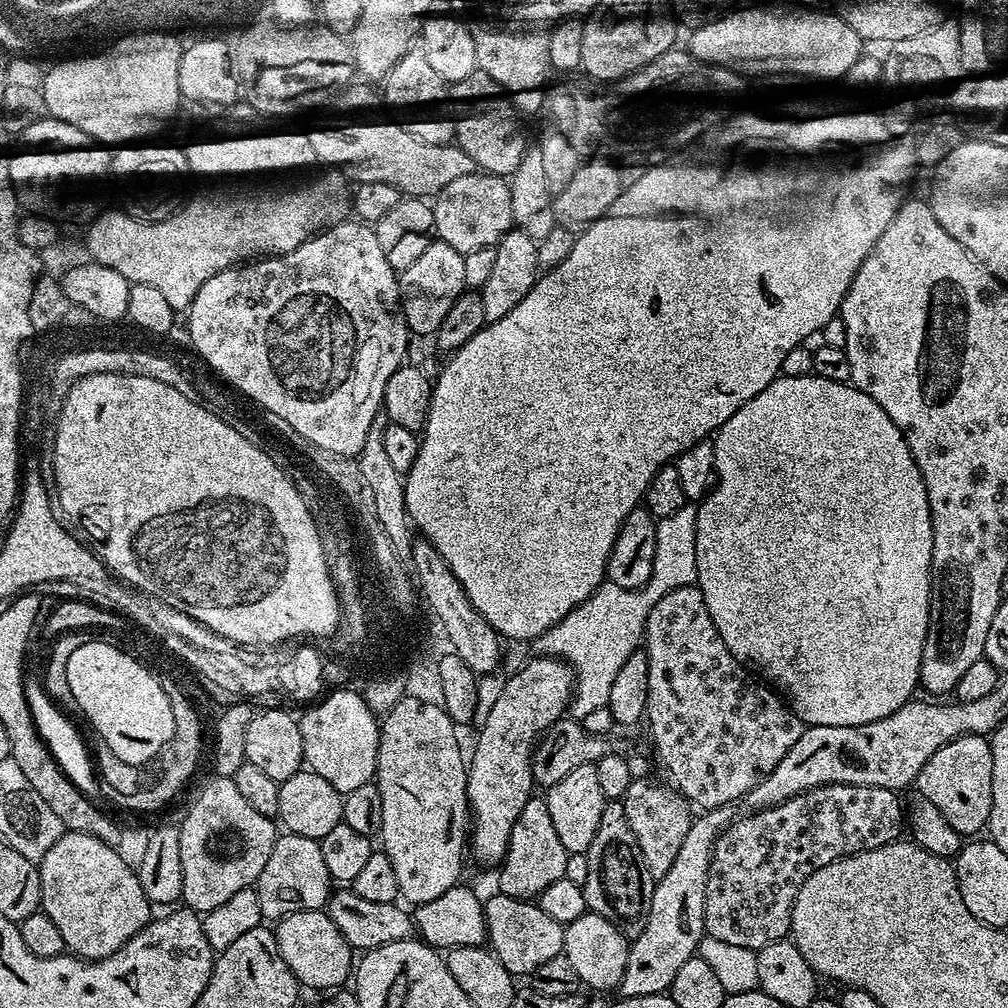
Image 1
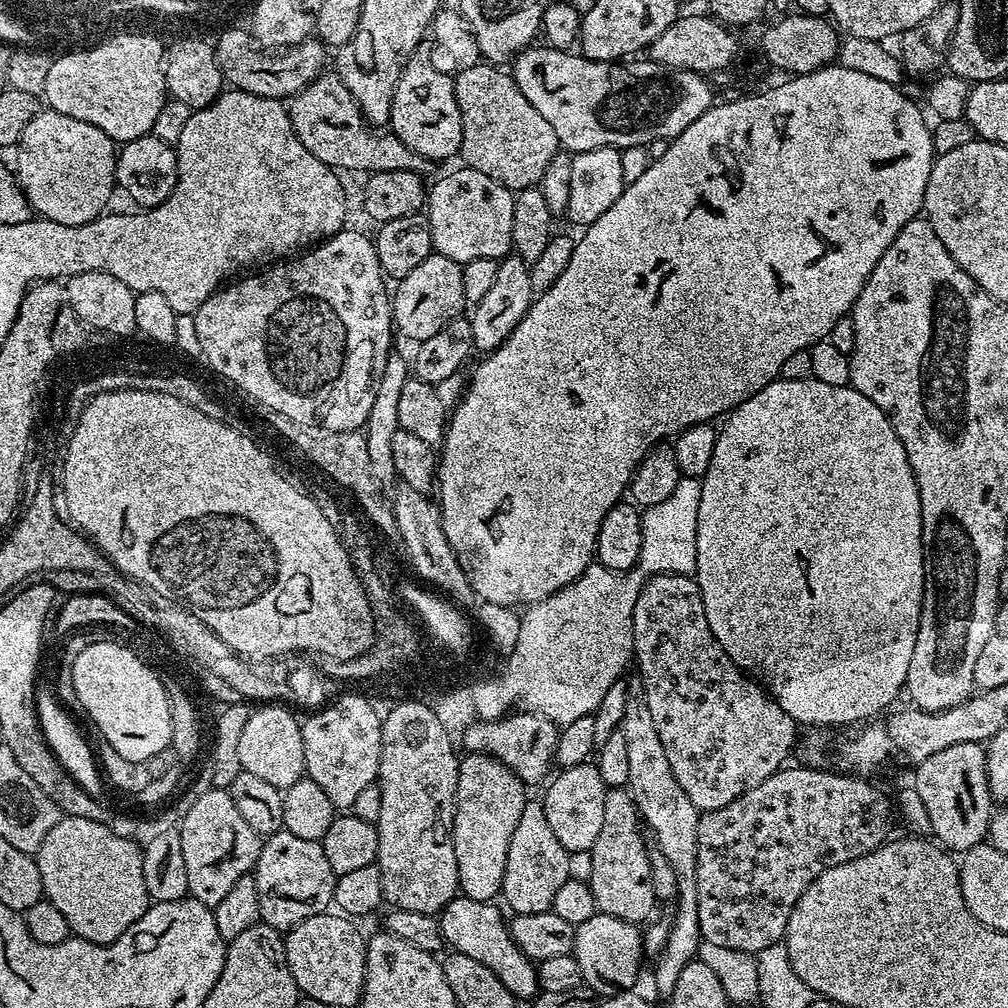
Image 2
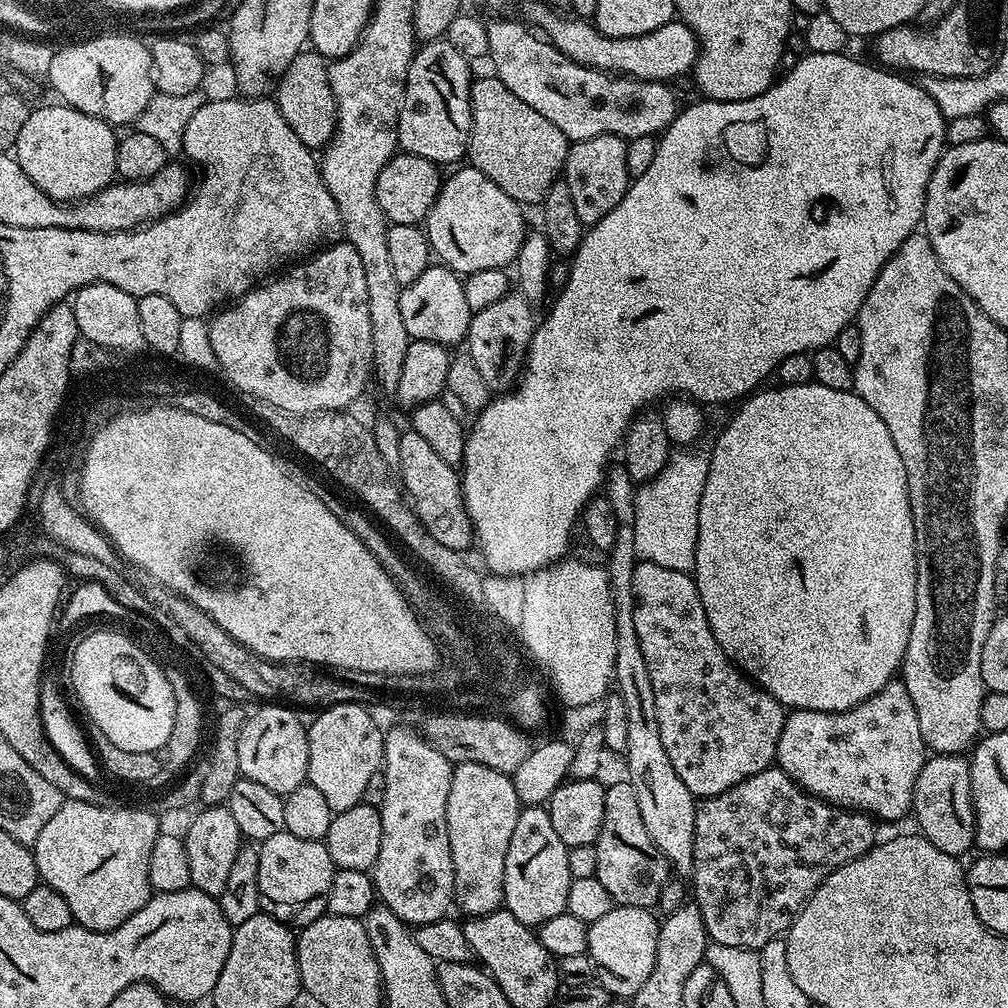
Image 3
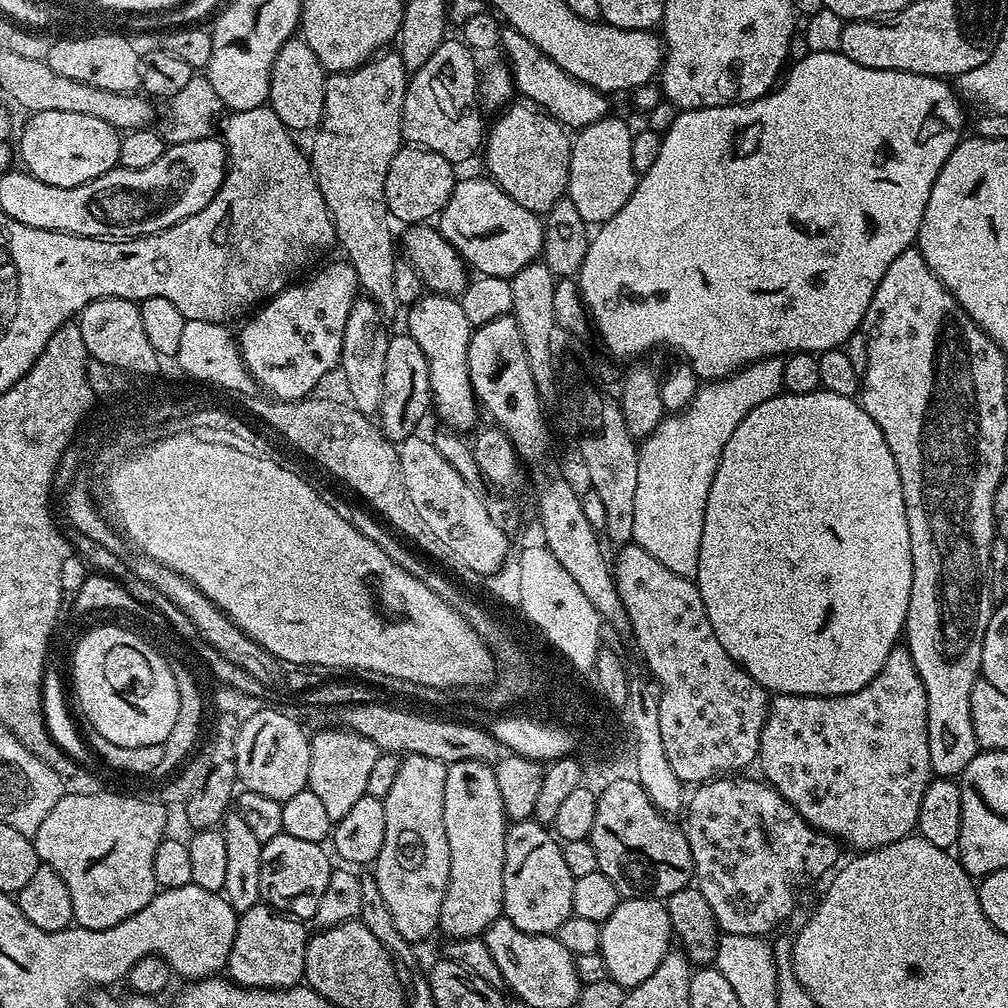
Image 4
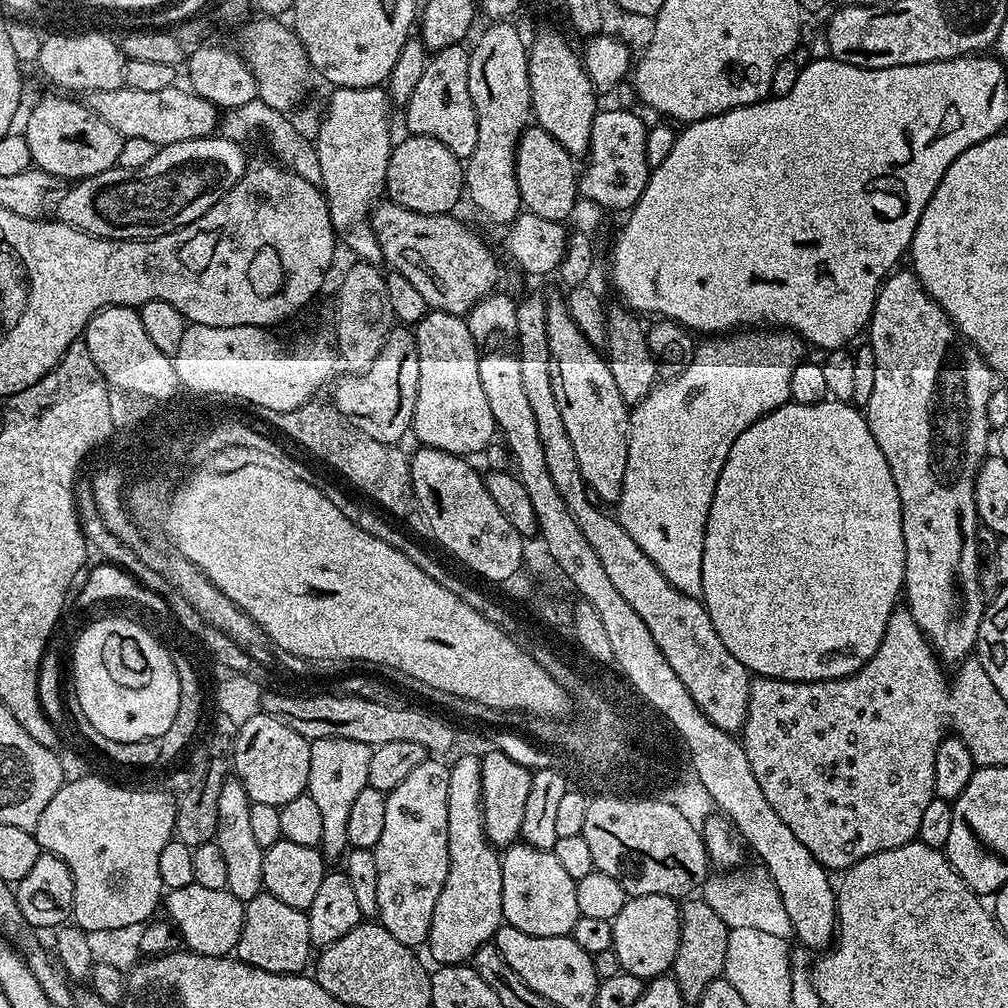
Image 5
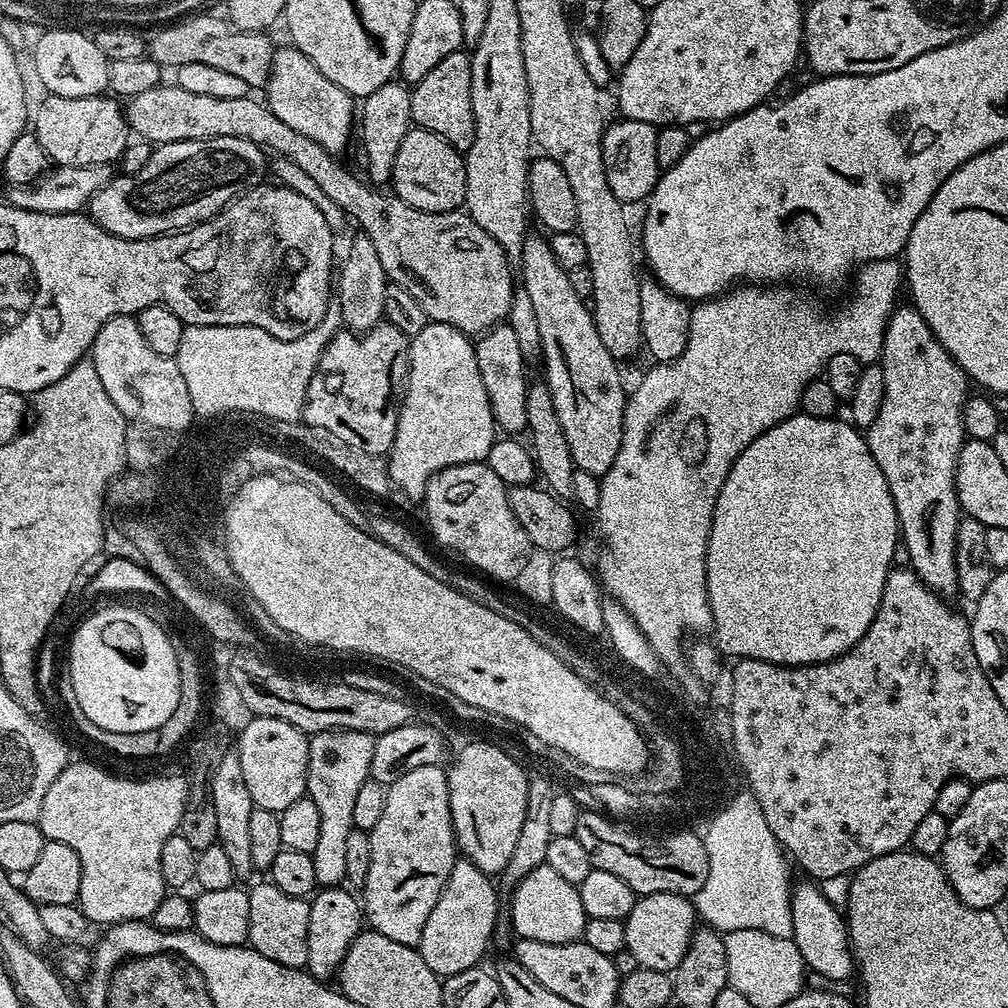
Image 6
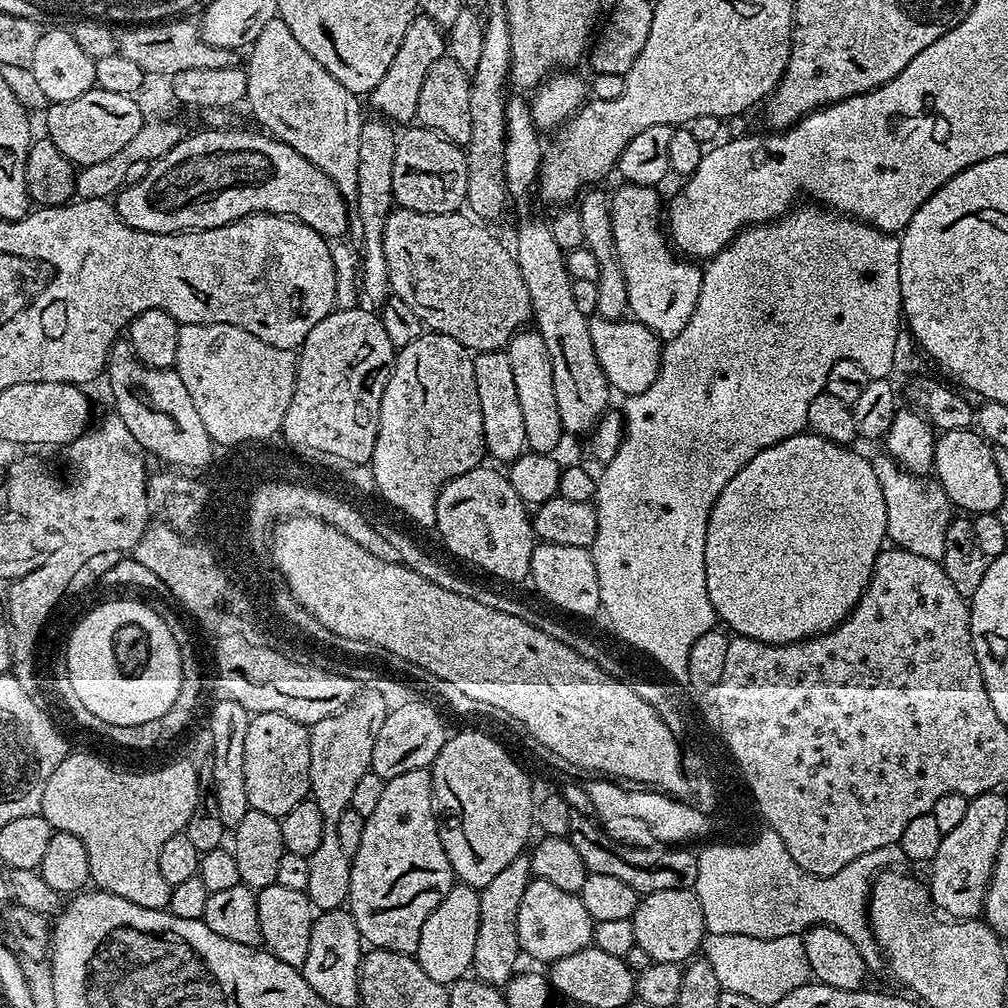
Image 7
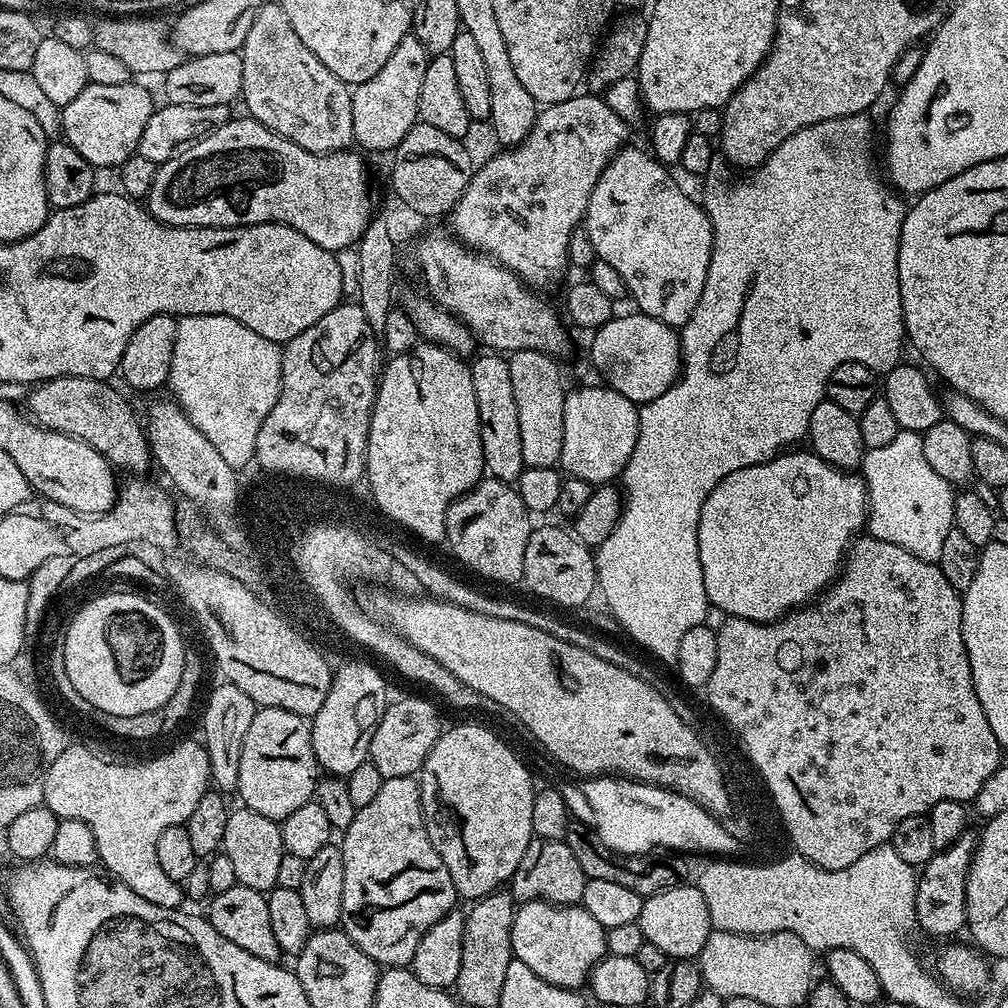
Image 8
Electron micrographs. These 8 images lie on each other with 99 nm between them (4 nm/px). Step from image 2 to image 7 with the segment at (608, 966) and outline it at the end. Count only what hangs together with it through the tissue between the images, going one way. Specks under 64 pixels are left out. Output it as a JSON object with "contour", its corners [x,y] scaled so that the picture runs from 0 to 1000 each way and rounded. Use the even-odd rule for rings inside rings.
{"contour":[[[685,881],[642,886],[631,900],[626,914],[629,919],[631,939],[641,942],[641,946],[645,946],[649,954],[678,957],[695,943],[700,928],[696,899],[689,884]]]}

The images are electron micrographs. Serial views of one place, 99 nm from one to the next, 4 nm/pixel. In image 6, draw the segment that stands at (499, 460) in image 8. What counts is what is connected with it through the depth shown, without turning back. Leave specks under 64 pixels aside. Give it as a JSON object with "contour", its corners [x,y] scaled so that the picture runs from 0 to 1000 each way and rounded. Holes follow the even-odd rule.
{"contour":[[[502,319],[493,321],[491,325],[479,330],[471,338],[471,342],[474,371],[478,371],[478,383],[482,383],[482,391],[488,404],[488,413],[492,417],[493,426],[500,431],[519,430],[524,423],[522,391],[526,377],[525,374],[520,374],[522,358],[518,347],[514,344],[514,335],[511,334],[510,327]]]}

